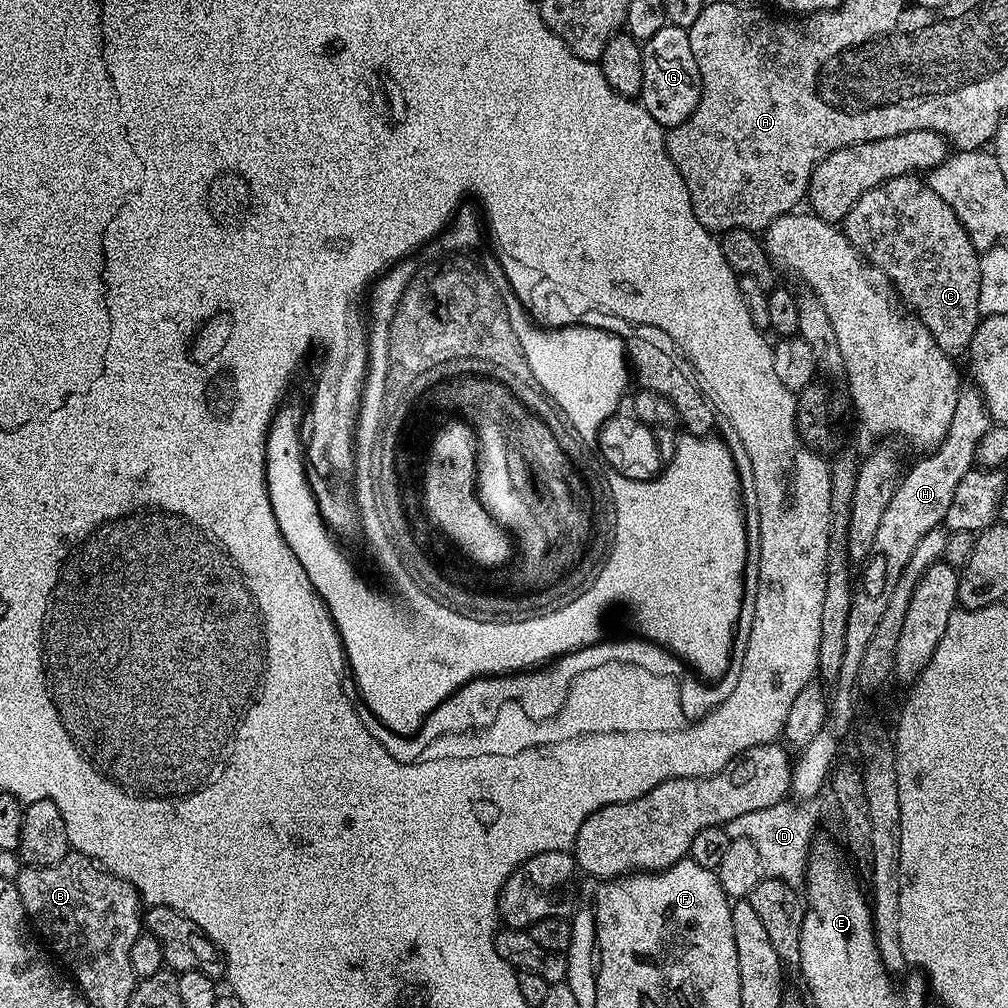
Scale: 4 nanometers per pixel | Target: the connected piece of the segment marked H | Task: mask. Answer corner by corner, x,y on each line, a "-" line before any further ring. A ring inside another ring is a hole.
963,389
955,406
954,417
946,436
930,453
918,461
903,475
896,487
895,494
882,516
878,533
875,535
875,549
870,565
876,571
869,576
872,584
887,585
892,575
899,575
910,560
910,555
930,530
939,527
953,504
954,492
965,474
975,465
975,454
979,440
990,427
987,405
977,389
-
878,570
881,570
878,571

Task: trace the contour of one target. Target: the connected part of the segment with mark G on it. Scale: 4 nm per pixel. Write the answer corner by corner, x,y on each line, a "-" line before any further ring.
667,23
662,30
658,30
658,34
654,34
654,38
643,41
642,51
644,57
642,58
642,90
638,97
639,103
644,105
650,118
654,118
654,122
658,122
665,130
686,122
686,118
694,114
700,101
698,62
694,58
694,50
690,50
688,30
679,28
677,24

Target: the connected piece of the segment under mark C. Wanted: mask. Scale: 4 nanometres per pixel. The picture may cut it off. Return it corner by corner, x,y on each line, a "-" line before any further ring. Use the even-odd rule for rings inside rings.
919,175
899,176
893,180
888,180
884,184
878,185
876,188
866,190
866,194
862,194
862,198
858,198
858,202
854,202
854,206
849,210
847,216
842,221
842,231
847,236
849,242
860,251
861,257
873,268
877,268
888,277
888,283
898,293
899,299
909,304
911,311
915,313
921,324
925,324
930,330
930,334
938,342
938,346
946,355
953,358
960,358
965,355
970,346
970,342
974,338
974,330
982,319
982,313
978,306
978,290
980,289
980,257
972,240
966,234
966,230
962,226
962,222
954,214
954,210
950,210
950,206
942,198
938,198
938,194
934,194
934,190
930,190
930,186

